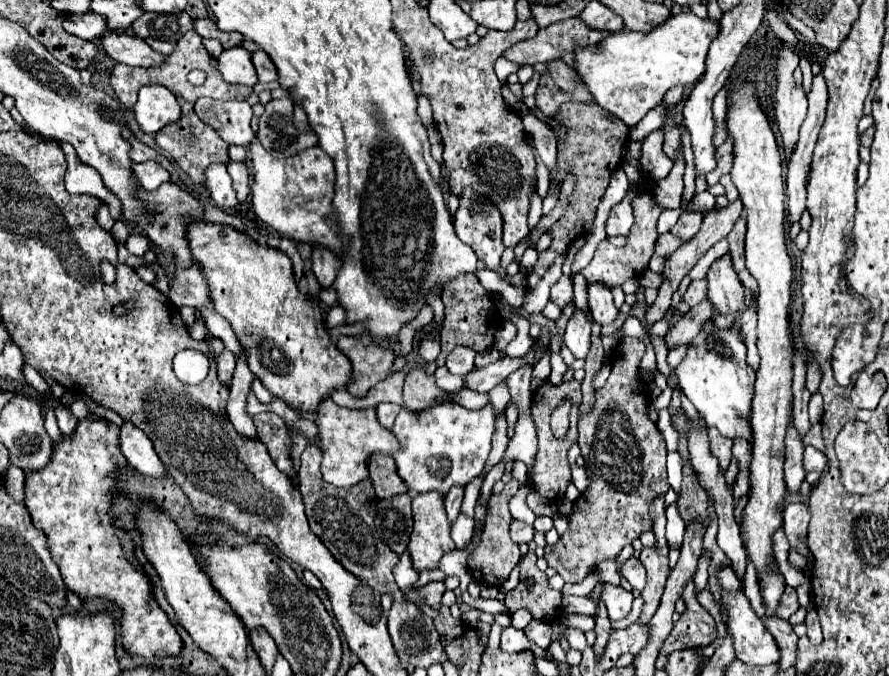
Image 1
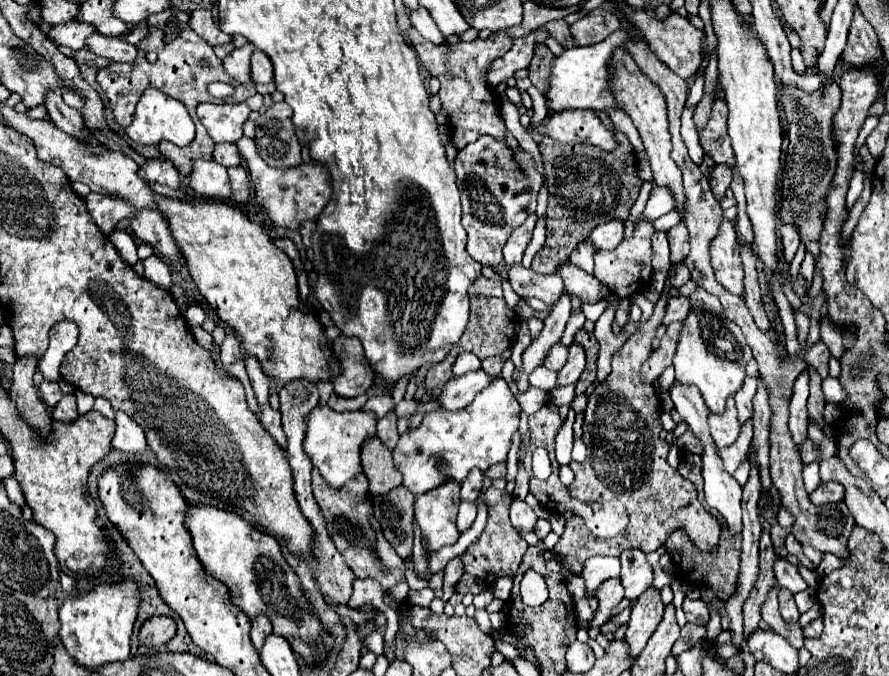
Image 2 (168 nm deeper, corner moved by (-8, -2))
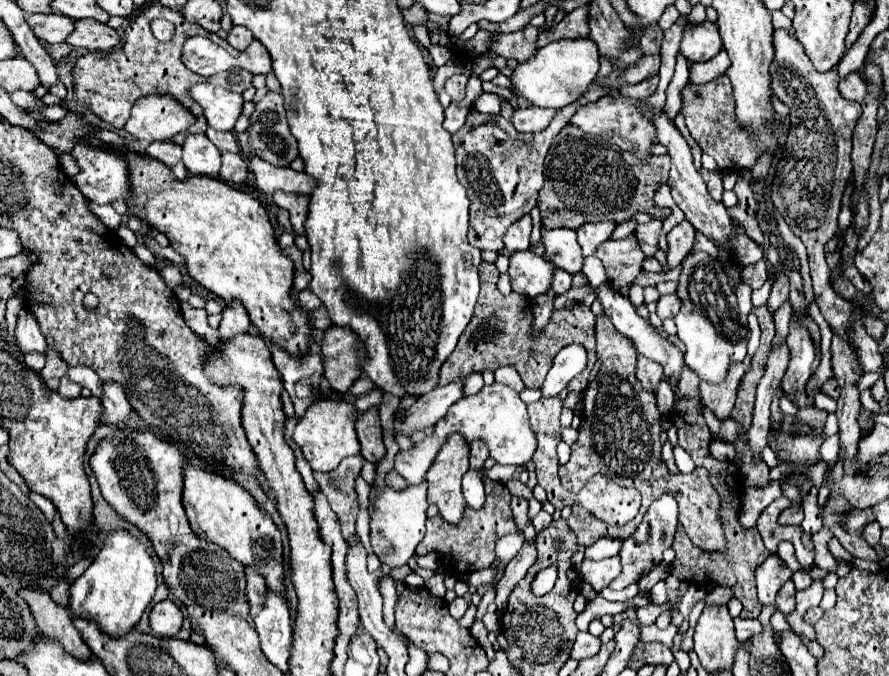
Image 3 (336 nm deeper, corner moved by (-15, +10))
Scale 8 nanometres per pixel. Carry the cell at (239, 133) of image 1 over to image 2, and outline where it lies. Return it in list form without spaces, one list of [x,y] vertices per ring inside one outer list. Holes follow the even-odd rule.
[[[201,103],[197,107],[199,121],[205,125],[215,143],[237,143],[243,137],[243,123],[249,119],[249,113],[251,109],[247,107],[247,103]]]

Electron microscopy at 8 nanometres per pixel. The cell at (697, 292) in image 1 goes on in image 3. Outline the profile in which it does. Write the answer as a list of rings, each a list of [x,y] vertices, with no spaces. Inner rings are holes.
[[[672,293],[672,295],[664,295],[664,297],[658,299],[658,309],[656,309],[656,313],[658,313],[660,319],[674,317],[678,311],[680,311],[680,299],[678,299],[678,295]]]

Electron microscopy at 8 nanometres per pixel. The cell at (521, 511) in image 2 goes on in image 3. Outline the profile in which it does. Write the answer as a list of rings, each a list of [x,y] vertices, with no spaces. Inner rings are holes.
[[[508,479],[506,481],[506,487],[508,487],[508,491],[512,493],[512,495],[516,495],[516,497],[524,497],[524,499],[530,499],[532,497],[532,491],[524,485],[524,483],[520,483],[518,479]]]

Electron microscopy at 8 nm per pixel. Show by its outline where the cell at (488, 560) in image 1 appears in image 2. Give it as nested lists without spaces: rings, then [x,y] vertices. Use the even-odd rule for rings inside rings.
[[[491,487],[491,489],[485,491],[485,501],[487,501],[487,507],[489,507],[487,527],[481,533],[481,537],[465,551],[463,565],[465,565],[467,573],[477,577],[483,585],[491,587],[491,583],[497,577],[505,577],[505,575],[515,577],[515,573],[517,573],[529,545],[527,545],[525,539],[519,537],[519,533],[509,523],[509,507],[513,503],[513,495],[509,495],[507,491],[499,491],[499,489]]]

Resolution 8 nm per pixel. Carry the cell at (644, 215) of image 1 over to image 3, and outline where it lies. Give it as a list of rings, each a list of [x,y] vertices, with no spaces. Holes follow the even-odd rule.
[[[634,235],[624,237],[620,241],[610,239],[608,243],[602,243],[594,251],[594,257],[602,261],[608,281],[616,289],[620,289],[622,285],[630,285],[642,271],[640,265],[644,261],[644,253],[640,251],[640,245]]]

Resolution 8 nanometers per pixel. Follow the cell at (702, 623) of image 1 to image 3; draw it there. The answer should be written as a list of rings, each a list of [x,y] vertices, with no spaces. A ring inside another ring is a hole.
[[[736,619],[736,639],[738,639],[738,643],[746,643],[752,635],[756,635],[756,633],[760,633],[762,631],[762,625],[760,625],[760,621],[758,619],[750,619],[750,621],[744,621],[744,619]]]

